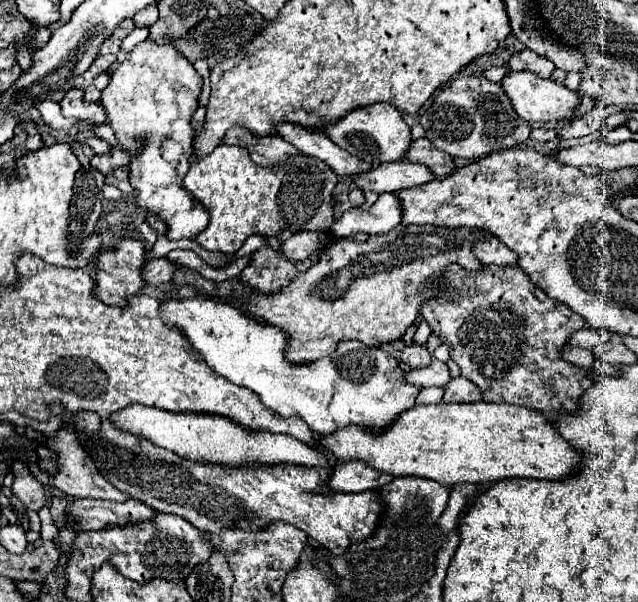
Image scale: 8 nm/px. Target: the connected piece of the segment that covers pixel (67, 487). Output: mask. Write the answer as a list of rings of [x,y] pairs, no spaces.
[[[66,424],[60,432],[58,438],[48,440],[48,446],[52,450],[56,450],[58,454],[58,474],[54,476],[54,486],[58,490],[62,490],[66,496],[70,498],[96,498],[96,500],[114,500],[114,502],[126,502],[128,496],[122,494],[120,490],[116,490],[110,482],[106,482],[102,478],[102,474],[98,472],[98,468],[94,466],[92,458],[88,458],[88,454],[82,450],[82,446],[76,440],[76,434],[72,432],[72,426]]]

